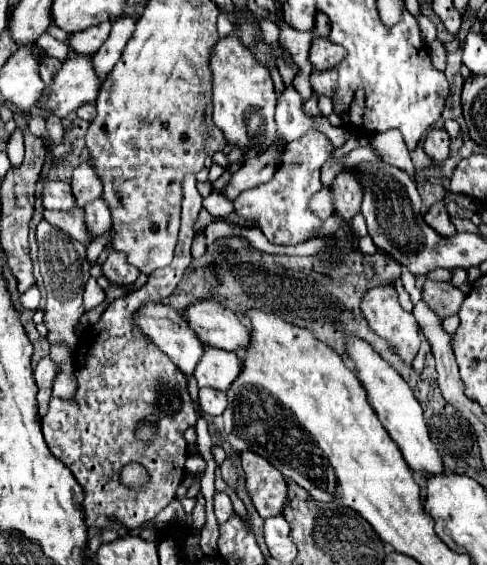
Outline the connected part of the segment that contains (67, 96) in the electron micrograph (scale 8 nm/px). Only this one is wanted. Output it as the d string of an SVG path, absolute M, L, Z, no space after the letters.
M73 55L59 69L53 85L49 87L49 99L39 103L51 115L61 119L69 117L85 103L95 103L103 79L95 71L93 55Z

